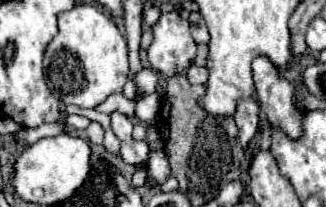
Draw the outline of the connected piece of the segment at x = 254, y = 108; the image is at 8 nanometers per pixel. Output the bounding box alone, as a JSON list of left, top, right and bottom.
[234,98,260,148]

